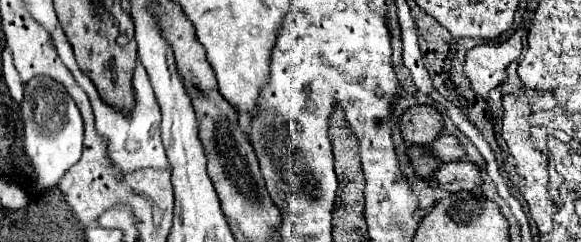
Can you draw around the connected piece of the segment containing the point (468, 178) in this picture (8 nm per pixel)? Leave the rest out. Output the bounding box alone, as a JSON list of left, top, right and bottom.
[435,161,483,193]

